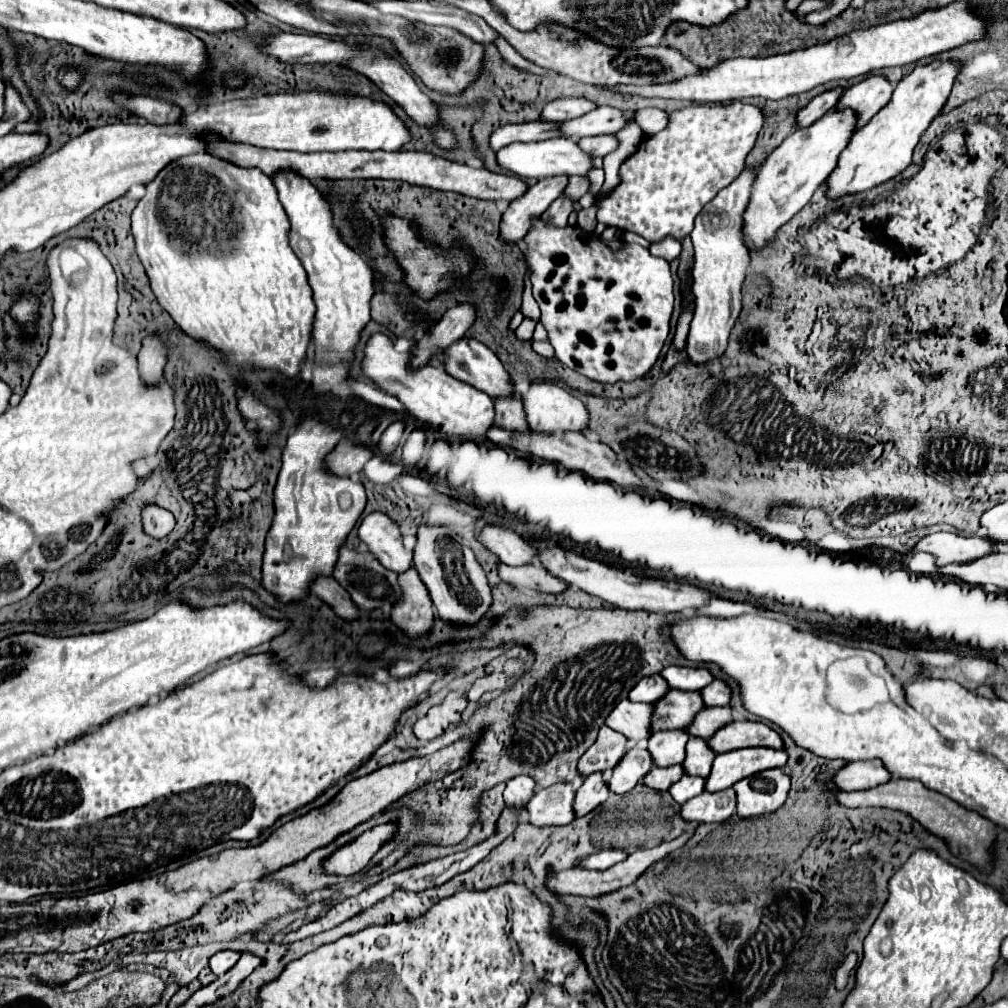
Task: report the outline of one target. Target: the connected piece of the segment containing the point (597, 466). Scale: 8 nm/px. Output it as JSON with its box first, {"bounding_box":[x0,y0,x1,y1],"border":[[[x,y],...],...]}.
{"bounding_box":[489,427,641,489],"border":[[[493,427],[489,431],[489,439],[495,443],[495,445],[505,445],[509,443],[513,449],[519,449],[519,451],[529,451],[531,455],[535,457],[541,457],[545,461],[551,461],[551,463],[557,463],[569,471],[579,471],[583,473],[585,477],[589,479],[595,479],[595,481],[607,481],[607,483],[613,483],[613,485],[619,485],[619,487],[627,487],[627,489],[637,489],[641,487],[631,465],[625,461],[625,459],[617,459],[615,451],[611,451],[611,447],[603,445],[601,441],[589,441],[587,437],[579,435],[579,433],[563,433],[563,435],[543,435],[543,433],[537,433],[537,431],[529,431],[529,433],[515,433],[513,437],[513,431],[503,431],[499,427]]]}

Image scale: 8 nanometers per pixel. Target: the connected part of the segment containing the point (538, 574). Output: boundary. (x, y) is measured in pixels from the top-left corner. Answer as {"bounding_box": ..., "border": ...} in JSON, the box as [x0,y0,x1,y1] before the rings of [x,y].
{"bounding_box":[499,565,567,595],"border":[[[499,565],[499,575],[503,581],[517,585],[517,587],[525,587],[525,589],[533,589],[533,591],[541,591],[541,593],[553,593],[559,595],[567,589],[567,583],[557,579],[555,575],[551,575],[545,567],[537,569],[535,565],[523,565],[523,567],[509,567],[509,565]]]}

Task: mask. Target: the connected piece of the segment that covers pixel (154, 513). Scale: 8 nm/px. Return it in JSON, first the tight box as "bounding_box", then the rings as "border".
{"bounding_box":[143,505,175,539],"border":[[[149,505],[143,509],[143,527],[149,537],[165,539],[175,527],[175,517],[167,509],[161,509],[157,505]]]}

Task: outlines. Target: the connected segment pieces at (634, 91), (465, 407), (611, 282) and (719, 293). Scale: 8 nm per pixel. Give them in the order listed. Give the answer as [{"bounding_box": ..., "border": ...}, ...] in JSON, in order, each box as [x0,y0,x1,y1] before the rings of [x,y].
[{"bounding_box":[613,1,987,103],"border":[[[965,1],[949,3],[943,9],[923,11],[913,19],[901,19],[893,23],[883,23],[865,31],[853,31],[849,35],[835,37],[829,43],[815,45],[809,49],[799,49],[787,55],[773,55],[763,59],[727,59],[721,61],[715,69],[707,69],[703,73],[685,77],[675,83],[657,85],[657,87],[615,87],[613,91],[641,97],[663,97],[663,99],[685,99],[699,103],[715,103],[715,101],[735,101],[745,97],[765,97],[765,99],[783,99],[789,95],[799,95],[811,91],[817,85],[835,81],[835,79],[851,79],[857,75],[865,75],[883,67],[897,67],[915,63],[923,57],[931,57],[961,43],[983,39],[987,33],[987,25],[971,13]]]},{"bounding_box":[363,333,495,443],"border":[[[375,333],[367,347],[365,347],[365,361],[363,371],[367,377],[371,377],[383,391],[395,395],[415,419],[431,429],[439,429],[443,435],[471,439],[475,443],[487,441],[487,431],[495,425],[495,407],[493,401],[481,393],[469,387],[467,383],[461,383],[447,375],[443,369],[437,369],[433,365],[427,365],[419,371],[407,369],[409,353],[397,353],[393,347],[393,341],[383,335]]]},{"bounding_box":[519,217,673,383],"border":[[[539,217],[533,219],[531,229],[523,237],[523,241],[519,241],[519,247],[521,247],[521,253],[525,257],[525,265],[529,269],[529,279],[531,279],[531,285],[533,285],[533,297],[539,303],[539,309],[541,309],[541,323],[545,325],[545,329],[549,333],[549,343],[555,349],[555,357],[563,365],[567,365],[569,369],[573,369],[579,375],[583,375],[591,381],[597,381],[597,383],[615,383],[615,381],[629,383],[629,381],[635,381],[639,377],[645,377],[651,371],[651,367],[655,365],[655,361],[657,361],[657,357],[663,349],[663,343],[669,335],[669,319],[671,319],[671,313],[673,313],[673,277],[671,277],[671,271],[669,271],[669,263],[665,259],[653,257],[649,253],[649,249],[645,249],[637,243],[625,243],[623,239],[615,239],[615,241],[607,243],[599,235],[587,233],[579,227],[571,227],[571,225],[551,227],[549,223],[543,223]]]},{"bounding_box":[687,169,755,365],"border":[[[743,169],[743,173],[729,187],[721,189],[715,199],[695,217],[695,229],[691,231],[691,239],[695,245],[695,317],[691,321],[691,331],[687,337],[687,357],[693,365],[703,365],[715,357],[723,357],[731,329],[735,327],[735,321],[743,309],[741,285],[745,279],[745,269],[749,265],[749,251],[743,245],[741,215],[749,201],[749,189],[755,181],[755,173],[755,169]]]}]

